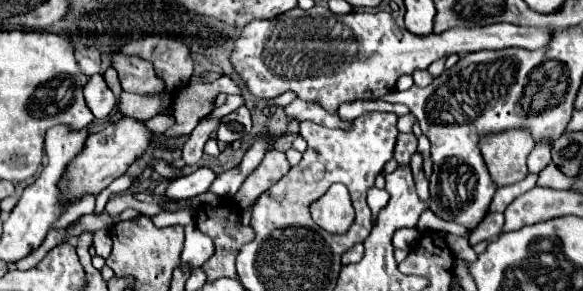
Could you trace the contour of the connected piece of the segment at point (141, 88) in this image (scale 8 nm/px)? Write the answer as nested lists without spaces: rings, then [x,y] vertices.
[[[114,53],[112,65],[118,69],[120,85],[128,93],[146,95],[146,93],[160,93],[160,89],[164,89],[164,83],[156,77],[154,67],[148,61]]]

